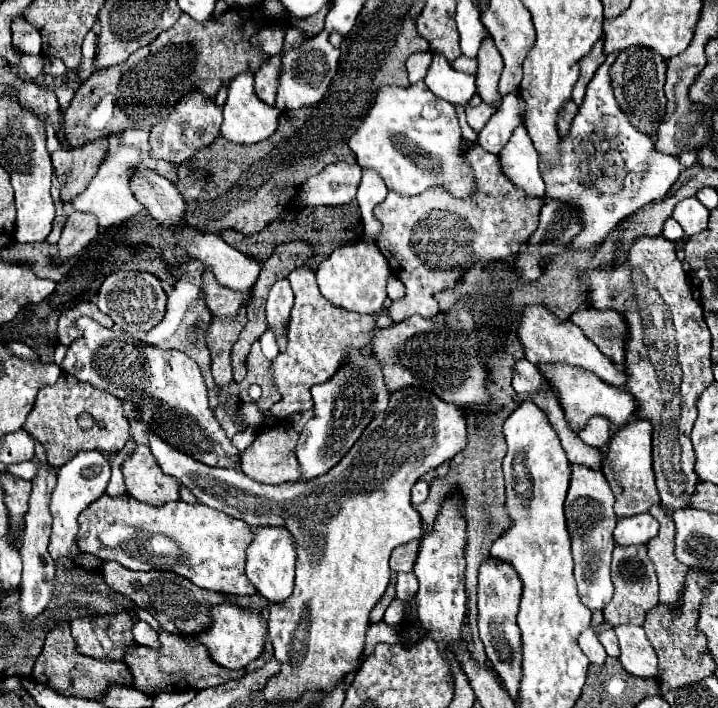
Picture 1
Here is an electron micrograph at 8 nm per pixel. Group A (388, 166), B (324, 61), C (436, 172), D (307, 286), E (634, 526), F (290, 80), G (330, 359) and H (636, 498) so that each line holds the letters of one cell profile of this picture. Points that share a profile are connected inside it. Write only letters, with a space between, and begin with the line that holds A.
A C
B F
D G
E
H

